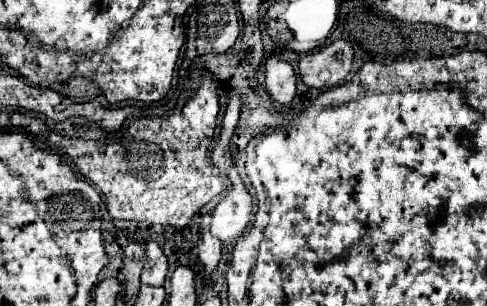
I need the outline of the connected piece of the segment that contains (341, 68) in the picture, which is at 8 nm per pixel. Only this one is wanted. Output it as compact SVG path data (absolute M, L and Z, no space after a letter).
M346 40L304 54L300 60L300 76L310 88L332 88L340 84L352 68L354 50Z

